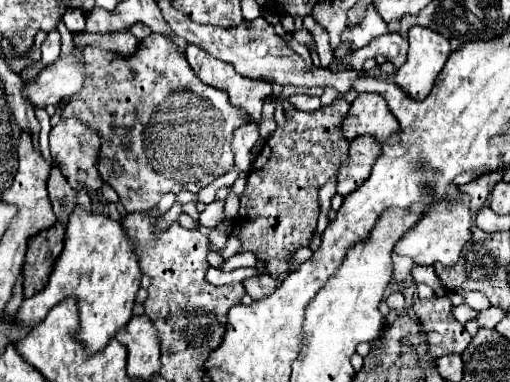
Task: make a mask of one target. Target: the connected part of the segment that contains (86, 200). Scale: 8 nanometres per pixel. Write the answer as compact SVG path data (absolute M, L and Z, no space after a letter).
M56 165L52 167L50 177L48 177L48 195L50 195L54 215L62 225L68 223L68 217L74 211L74 207L82 205L86 211L90 211L90 205L92 205L88 193L86 191L74 191L68 185L68 181L62 177L62 173Z

